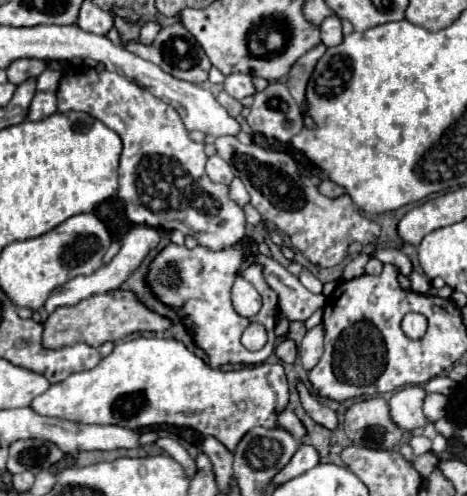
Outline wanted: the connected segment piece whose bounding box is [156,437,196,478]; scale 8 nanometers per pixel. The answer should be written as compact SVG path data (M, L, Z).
M159 437L156 441L156 445L168 452L177 462L179 462L189 478L194 476L196 472L195 460L189 455L187 449L177 440L170 437Z

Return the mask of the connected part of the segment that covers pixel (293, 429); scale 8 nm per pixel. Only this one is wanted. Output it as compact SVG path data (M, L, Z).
M285 410L281 416L279 416L279 426L281 428L285 428L287 432L291 432L299 442L305 438L305 434L307 434L307 430L305 430L305 426L303 426L303 422L295 416L295 412L293 410Z

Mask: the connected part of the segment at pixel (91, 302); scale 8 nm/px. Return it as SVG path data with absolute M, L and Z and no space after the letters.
M111 290L107 294L91 296L81 300L75 306L61 306L45 320L43 330L43 344L45 348L57 350L63 346L71 346L77 342L85 342L89 346L101 346L103 342L121 340L133 332L163 332L171 328L171 320L149 310L133 292L129 290Z

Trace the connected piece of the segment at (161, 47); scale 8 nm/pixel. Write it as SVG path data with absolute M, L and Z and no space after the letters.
M179 22L175 24L169 24L165 26L157 38L153 40L153 44L141 44L137 40L129 40L123 44L129 52L141 56L143 60L149 60L153 64L157 64L161 70L165 70L167 74L171 74L173 78L179 78L179 80L185 80L185 82L191 82L191 84L203 84L207 80L207 72L211 68L211 62L209 58L205 56L203 48L197 44L197 40L191 36L191 32Z

